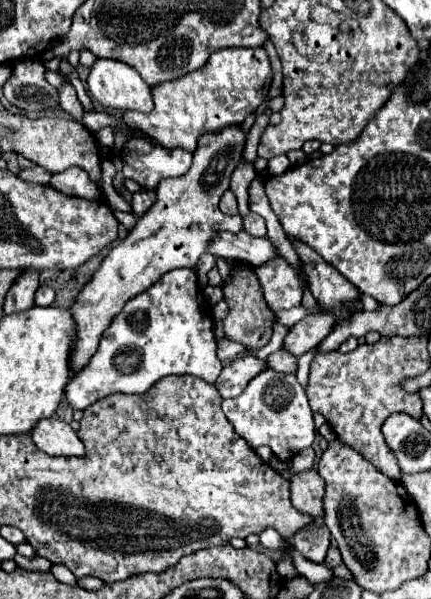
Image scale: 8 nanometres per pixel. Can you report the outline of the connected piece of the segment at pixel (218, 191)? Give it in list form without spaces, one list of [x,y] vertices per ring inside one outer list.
[[[225,127],[217,135],[205,135],[193,153],[191,169],[179,179],[163,179],[157,185],[155,205],[137,219],[129,235],[105,255],[99,271],[93,273],[69,307],[77,333],[71,345],[71,377],[91,361],[105,329],[131,297],[149,289],[171,269],[195,267],[217,233],[243,231],[243,217],[221,213],[217,203],[229,189],[229,179],[243,155],[245,139],[239,127]]]

